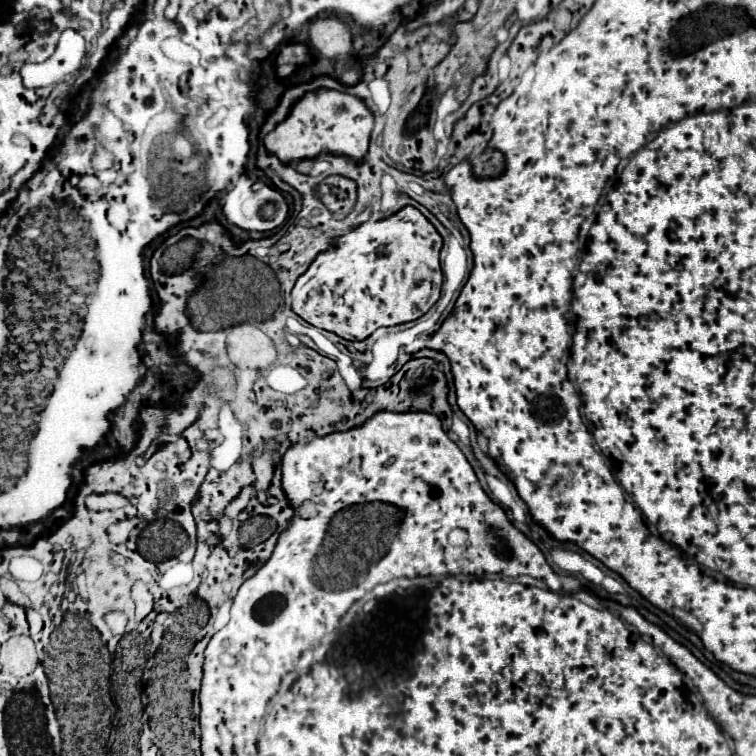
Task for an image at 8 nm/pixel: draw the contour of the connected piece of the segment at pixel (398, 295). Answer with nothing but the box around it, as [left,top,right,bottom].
[290,205,442,341]

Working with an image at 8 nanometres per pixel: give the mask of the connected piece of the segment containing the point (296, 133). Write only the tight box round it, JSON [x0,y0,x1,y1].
[264,89,374,165]

